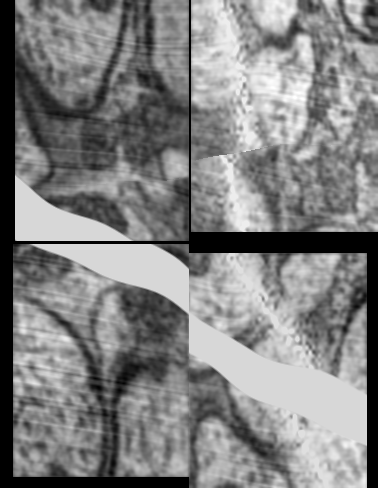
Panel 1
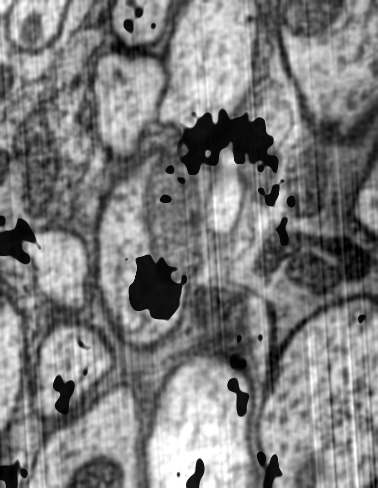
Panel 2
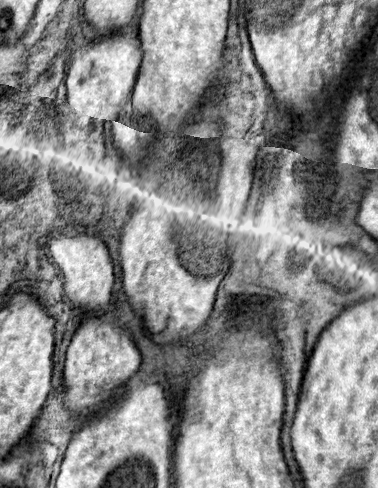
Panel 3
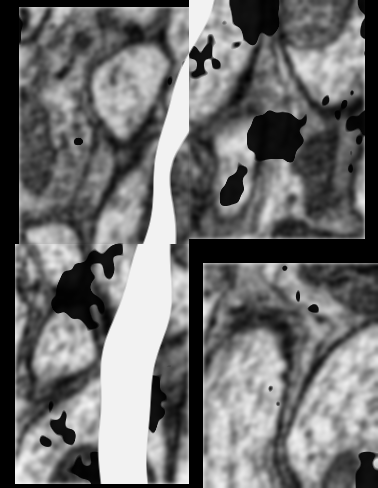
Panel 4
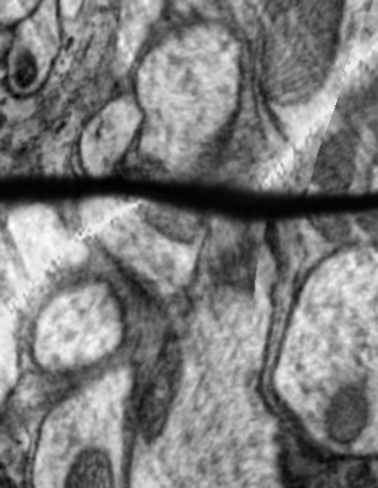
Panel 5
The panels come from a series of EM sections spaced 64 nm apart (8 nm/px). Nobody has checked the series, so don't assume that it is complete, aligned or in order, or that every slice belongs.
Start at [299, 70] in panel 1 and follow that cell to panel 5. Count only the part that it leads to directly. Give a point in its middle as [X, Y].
[102, 143]

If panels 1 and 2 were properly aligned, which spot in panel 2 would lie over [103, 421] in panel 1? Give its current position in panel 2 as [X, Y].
[262, 423]

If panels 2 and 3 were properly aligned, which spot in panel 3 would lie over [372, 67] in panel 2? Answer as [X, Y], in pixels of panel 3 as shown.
[328, 57]

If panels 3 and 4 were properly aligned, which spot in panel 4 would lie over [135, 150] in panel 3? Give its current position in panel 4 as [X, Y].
[131, 143]

